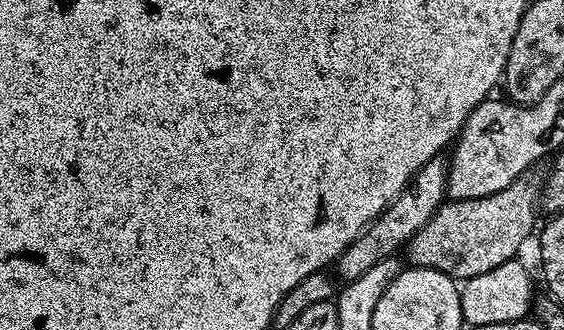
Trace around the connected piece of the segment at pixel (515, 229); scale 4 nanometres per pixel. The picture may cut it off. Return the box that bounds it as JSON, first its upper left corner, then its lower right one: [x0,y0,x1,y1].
[409,171,544,279]

